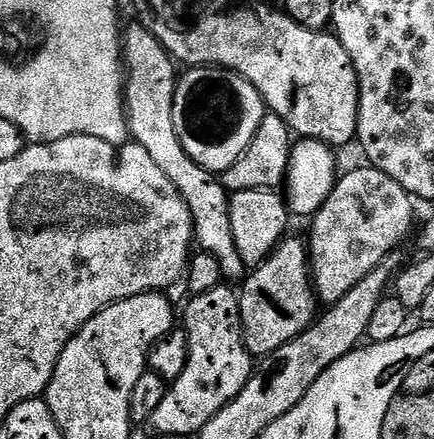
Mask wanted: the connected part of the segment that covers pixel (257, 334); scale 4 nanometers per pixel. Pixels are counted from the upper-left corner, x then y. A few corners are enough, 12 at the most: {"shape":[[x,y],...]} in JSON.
{"shape":[[284,237],[242,279],[243,339],[259,360],[317,317],[309,246]]}

